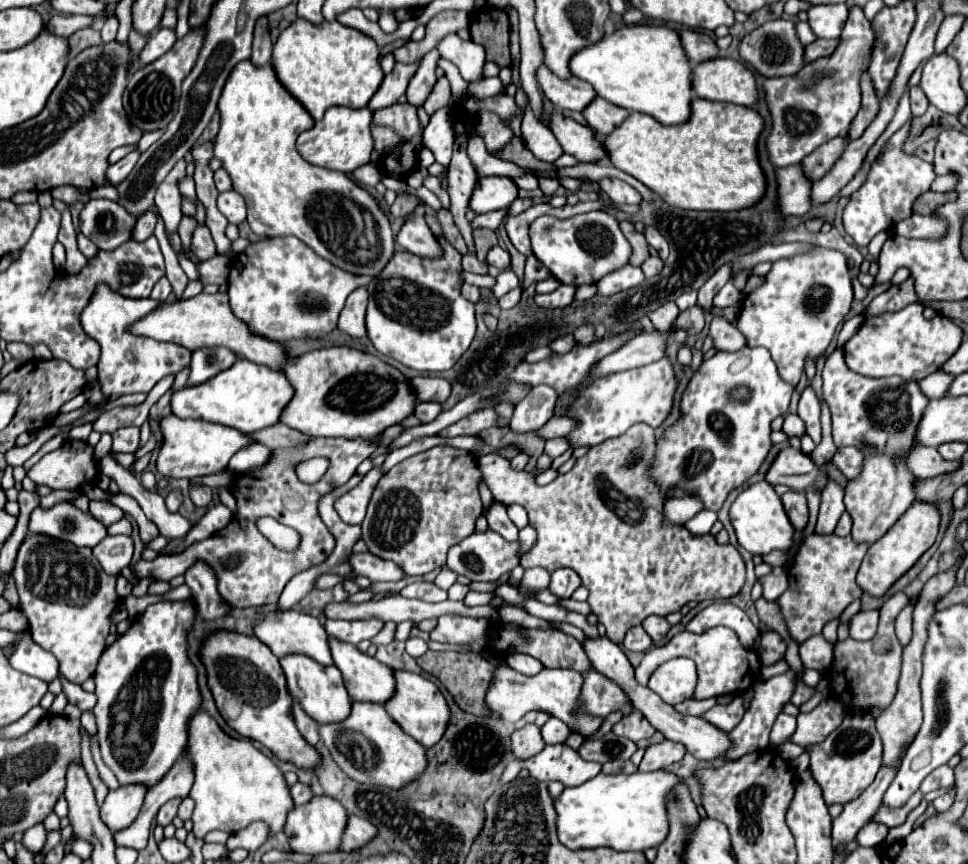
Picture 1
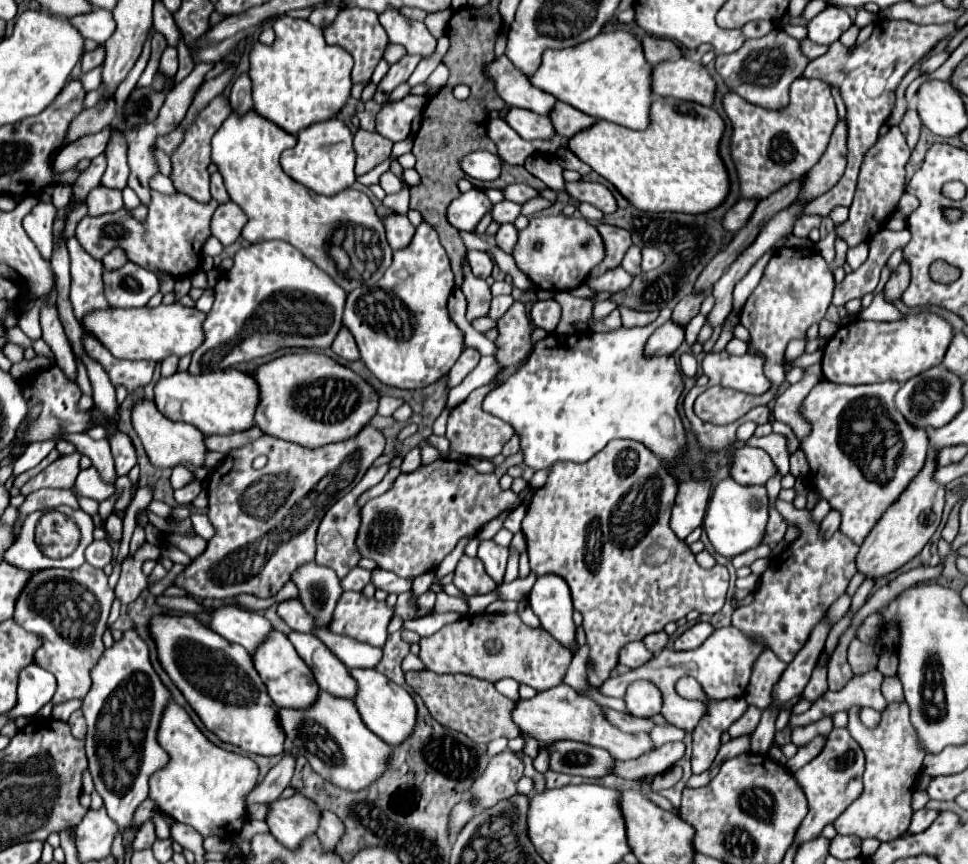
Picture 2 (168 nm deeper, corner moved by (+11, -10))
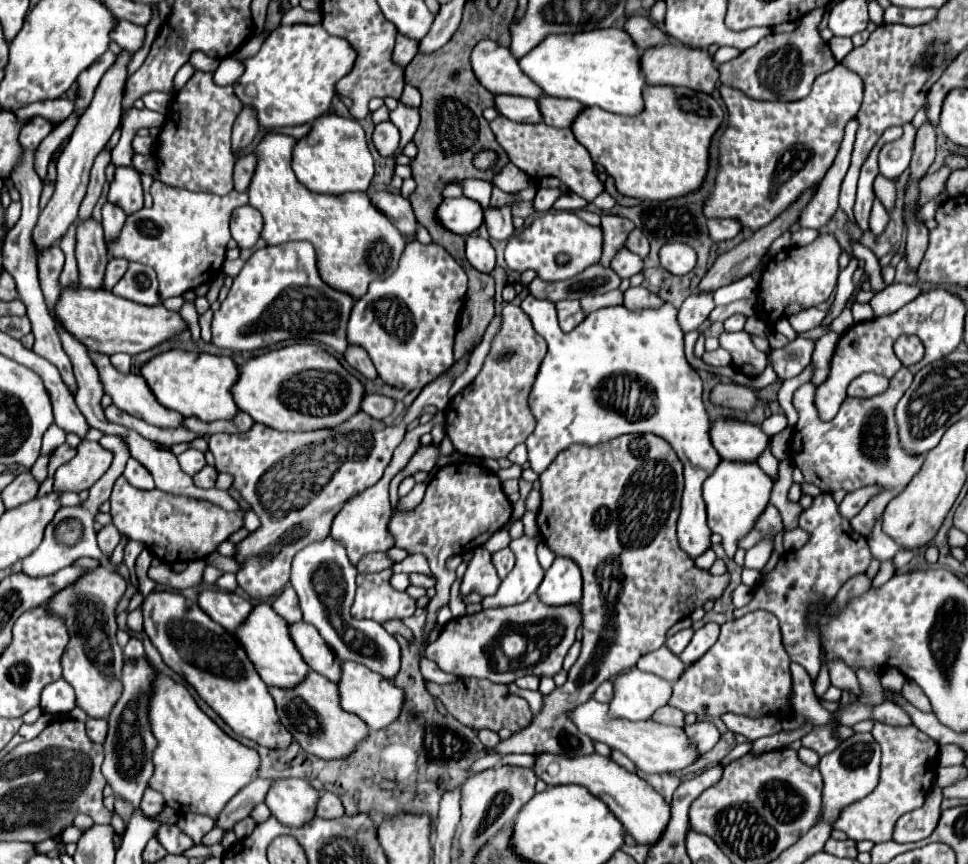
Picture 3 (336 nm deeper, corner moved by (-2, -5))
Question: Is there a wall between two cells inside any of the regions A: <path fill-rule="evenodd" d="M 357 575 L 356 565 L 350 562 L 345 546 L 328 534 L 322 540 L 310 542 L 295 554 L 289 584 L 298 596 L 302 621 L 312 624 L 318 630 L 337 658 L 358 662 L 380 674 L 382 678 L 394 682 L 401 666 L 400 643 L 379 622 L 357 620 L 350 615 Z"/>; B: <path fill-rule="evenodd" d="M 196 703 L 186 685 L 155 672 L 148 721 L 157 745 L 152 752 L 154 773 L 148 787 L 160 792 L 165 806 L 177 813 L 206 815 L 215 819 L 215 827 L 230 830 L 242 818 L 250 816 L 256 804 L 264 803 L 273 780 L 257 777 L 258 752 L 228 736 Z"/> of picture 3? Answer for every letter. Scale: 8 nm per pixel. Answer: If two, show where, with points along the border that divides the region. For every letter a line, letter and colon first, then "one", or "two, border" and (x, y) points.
A: one
B: two, border (256, 777), (227, 802), (215, 819)

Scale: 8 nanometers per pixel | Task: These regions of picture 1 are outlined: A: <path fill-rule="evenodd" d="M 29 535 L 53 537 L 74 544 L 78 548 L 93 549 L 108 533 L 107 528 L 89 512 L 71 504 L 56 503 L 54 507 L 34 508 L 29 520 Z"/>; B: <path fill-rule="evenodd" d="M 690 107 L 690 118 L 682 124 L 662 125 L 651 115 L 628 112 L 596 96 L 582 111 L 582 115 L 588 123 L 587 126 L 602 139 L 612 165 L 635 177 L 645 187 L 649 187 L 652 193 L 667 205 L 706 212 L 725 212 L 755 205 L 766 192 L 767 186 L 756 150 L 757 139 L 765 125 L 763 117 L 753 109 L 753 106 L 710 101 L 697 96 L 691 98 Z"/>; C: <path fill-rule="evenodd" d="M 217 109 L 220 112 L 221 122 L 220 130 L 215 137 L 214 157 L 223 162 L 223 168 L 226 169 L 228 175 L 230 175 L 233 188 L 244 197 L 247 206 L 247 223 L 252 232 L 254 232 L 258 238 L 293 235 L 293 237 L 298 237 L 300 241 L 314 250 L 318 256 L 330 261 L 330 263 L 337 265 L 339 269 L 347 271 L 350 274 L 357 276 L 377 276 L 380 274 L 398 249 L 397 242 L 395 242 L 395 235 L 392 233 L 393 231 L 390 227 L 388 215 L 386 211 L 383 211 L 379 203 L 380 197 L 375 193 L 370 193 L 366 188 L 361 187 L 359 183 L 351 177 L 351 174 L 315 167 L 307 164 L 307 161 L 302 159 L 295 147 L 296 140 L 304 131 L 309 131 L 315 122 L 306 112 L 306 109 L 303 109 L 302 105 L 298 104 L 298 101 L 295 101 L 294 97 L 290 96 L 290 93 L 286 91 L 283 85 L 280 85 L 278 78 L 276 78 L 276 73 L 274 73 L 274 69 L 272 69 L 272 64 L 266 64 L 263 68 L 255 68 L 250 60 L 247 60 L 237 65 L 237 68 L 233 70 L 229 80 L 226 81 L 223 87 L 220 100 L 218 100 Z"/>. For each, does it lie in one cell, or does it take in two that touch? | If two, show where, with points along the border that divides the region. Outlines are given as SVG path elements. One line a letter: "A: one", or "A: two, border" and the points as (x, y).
A: one
B: two, border (629, 112), (616, 126), (602, 139)
C: one

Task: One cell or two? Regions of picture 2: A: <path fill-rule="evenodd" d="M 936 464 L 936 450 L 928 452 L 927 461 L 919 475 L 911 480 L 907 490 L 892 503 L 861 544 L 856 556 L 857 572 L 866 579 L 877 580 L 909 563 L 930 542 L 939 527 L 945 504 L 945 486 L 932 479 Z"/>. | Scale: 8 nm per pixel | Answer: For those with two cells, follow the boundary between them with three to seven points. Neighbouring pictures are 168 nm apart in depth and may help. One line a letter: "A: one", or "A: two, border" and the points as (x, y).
A: one

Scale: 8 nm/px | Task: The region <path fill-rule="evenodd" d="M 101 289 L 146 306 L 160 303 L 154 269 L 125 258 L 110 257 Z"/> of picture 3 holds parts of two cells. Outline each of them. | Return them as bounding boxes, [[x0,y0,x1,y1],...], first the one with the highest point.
[[101,257,129,292],[111,262,160,306]]

